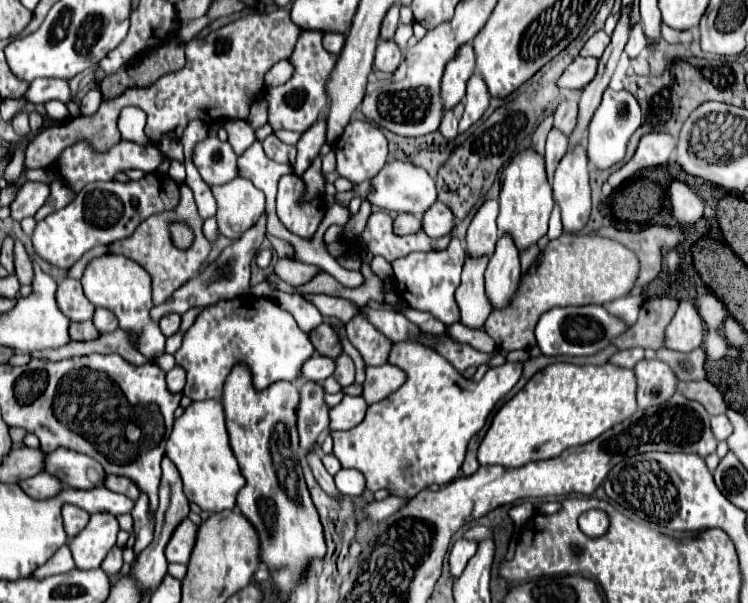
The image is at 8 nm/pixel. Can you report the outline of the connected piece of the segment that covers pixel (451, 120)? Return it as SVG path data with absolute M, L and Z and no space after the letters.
M458 103L450 111L446 111L446 115L444 115L442 123L440 123L440 131L442 131L442 135L446 139L454 139L456 137L456 133L458 133L458 121L462 117L462 109L464 109L464 105Z

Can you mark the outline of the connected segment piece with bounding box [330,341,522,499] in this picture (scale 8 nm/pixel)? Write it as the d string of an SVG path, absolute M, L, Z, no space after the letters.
M402 341L394 343L388 363L406 373L404 385L388 399L370 405L360 425L348 431L330 431L330 435L334 439L334 457L340 461L342 469L360 471L366 479L366 489L386 489L390 495L412 499L418 495L418 491L430 487L432 483L446 485L458 477L468 441L484 427L494 405L518 383L522 375L522 363L508 361L500 367L492 367L480 381L468 381L436 351Z

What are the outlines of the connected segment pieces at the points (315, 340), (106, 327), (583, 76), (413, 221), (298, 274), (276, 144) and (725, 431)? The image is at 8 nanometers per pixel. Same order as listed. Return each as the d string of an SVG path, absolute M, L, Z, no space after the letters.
M328 323L318 325L314 331L308 333L308 337L310 337L316 353L320 353L320 355L336 359L336 355L342 351L338 337L336 337L336 333L332 331L332 327Z
M96 309L94 317L92 317L92 323L98 329L98 333L110 333L110 331L114 331L118 327L116 317L106 309Z
M576 57L566 71L558 77L556 85L558 87L566 87L566 89L584 89L590 81L592 75L596 75L596 63L598 59L584 59L584 57Z
M400 213L394 219L394 233L396 235L410 235L410 233L418 233L418 231L420 231L420 219L416 219L414 215Z
M278 259L276 267L274 267L274 273L276 273L282 281L286 281L286 283L290 283L290 285L294 285L294 287L308 283L318 271L320 271L318 267L314 267L314 265L304 265L304 263L300 263L300 261L296 261L296 259Z
M274 133L268 135L262 145L264 145L266 155L276 163L288 163L290 165L296 161L296 147L282 143Z
M714 415L710 423L712 423L712 433L714 433L714 437L716 437L718 441L728 439L728 435L732 433L732 423L728 421L726 415Z

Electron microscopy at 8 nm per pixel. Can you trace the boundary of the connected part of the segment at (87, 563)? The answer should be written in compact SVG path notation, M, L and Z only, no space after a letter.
M96 513L90 517L90 523L80 531L80 535L68 541L74 563L78 569L96 569L102 565L108 549L116 545L116 535L120 527L114 515Z

